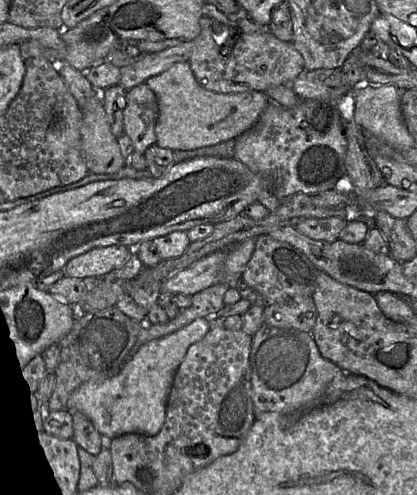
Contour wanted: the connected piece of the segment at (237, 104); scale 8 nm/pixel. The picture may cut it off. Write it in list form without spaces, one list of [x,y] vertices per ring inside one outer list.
[[[188,62],[172,65],[144,83],[157,100],[155,145],[172,151],[188,151],[235,140],[249,130],[269,105],[263,92],[215,93],[196,81]]]

